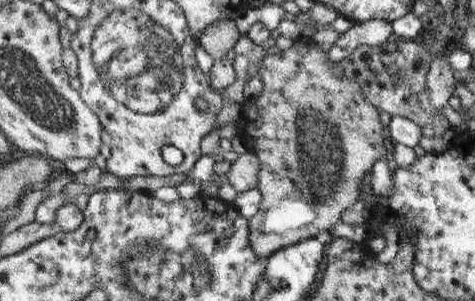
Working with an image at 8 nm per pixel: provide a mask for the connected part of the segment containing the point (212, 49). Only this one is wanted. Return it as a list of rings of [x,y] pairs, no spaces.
[[[225,19],[213,23],[196,39],[208,53],[212,54],[216,61],[227,56],[227,51],[234,48],[240,35],[235,21]]]

